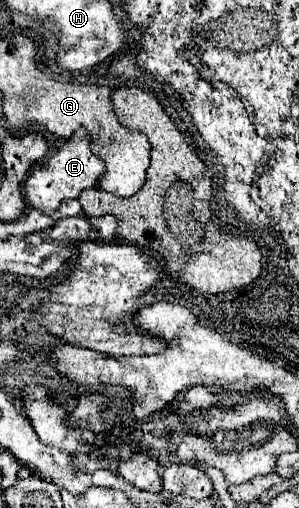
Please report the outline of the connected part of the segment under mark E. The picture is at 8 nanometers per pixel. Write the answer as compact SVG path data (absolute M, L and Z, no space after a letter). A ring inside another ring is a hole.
M84 127L76 129L72 139L68 139L54 155L52 159L46 159L46 163L40 167L34 167L24 183L24 197L28 205L34 209L40 209L44 213L52 213L60 207L62 199L78 199L80 193L88 187L96 187L98 177L104 173L104 163L92 153L90 149L90 135Z

